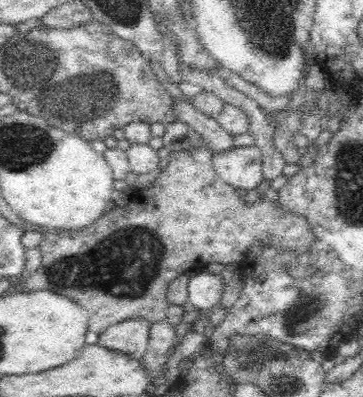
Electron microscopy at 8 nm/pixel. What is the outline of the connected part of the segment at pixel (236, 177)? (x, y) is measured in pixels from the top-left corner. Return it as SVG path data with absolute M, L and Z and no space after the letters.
M256 145L214 153L212 165L224 184L243 193L257 189L264 181L262 153Z

